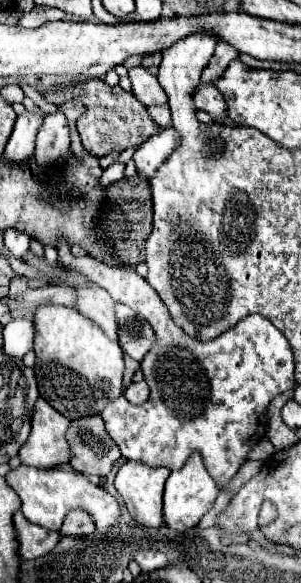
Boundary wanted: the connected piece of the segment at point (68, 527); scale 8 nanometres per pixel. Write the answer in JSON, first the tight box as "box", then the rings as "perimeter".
{"box":[61,509,95,537],"perimeter":[[[75,509],[71,511],[65,521],[63,521],[63,527],[61,527],[61,533],[63,535],[69,535],[69,537],[87,537],[95,531],[95,523],[91,521],[91,517],[87,517],[87,513],[83,513],[81,509]]]}

